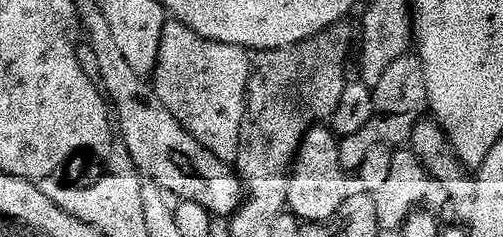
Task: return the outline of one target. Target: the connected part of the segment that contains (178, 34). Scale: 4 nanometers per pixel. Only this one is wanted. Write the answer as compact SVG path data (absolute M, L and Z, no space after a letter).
M168 19L161 34L161 54L153 87L157 98L201 146L233 162L239 153L241 122L247 112L247 83L253 67L248 49L213 42L177 19Z

